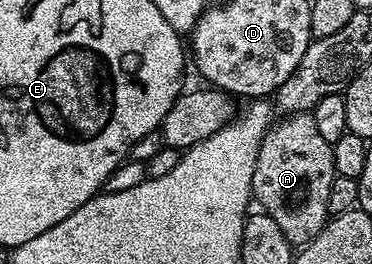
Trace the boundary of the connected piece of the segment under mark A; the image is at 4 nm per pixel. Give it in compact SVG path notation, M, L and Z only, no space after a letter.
M301 111L295 115L287 115L281 121L283 123L275 122L262 139L260 153L256 157L256 169L252 177L252 195L256 203L258 203L257 206L265 211L266 214L270 215L272 221L276 221L276 225L280 225L280 229L284 229L284 237L288 237L288 241L292 245L305 245L311 243L321 233L322 226L331 218L329 211L329 193L332 190L332 183L335 177L334 162L332 161L332 145L328 141L324 141L324 137L320 137L320 132L316 130L316 121L314 120L313 114L309 111Z

